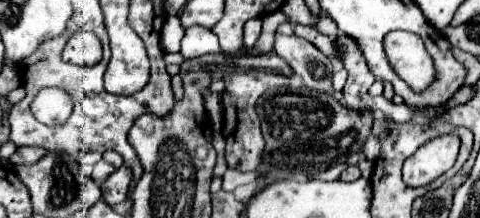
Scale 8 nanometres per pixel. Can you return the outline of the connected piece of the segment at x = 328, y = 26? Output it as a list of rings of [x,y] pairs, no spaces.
[[[321,16],[321,34],[331,36],[335,40],[339,36],[339,29],[337,24],[329,18],[329,16]]]

